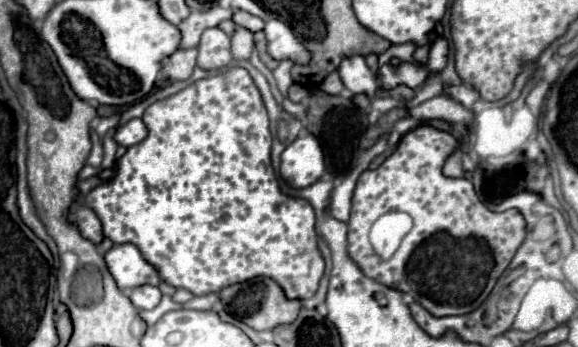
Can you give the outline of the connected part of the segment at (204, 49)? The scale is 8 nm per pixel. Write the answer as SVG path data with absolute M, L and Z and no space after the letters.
M211 27L209 31L203 31L201 41L199 41L197 65L203 71L219 73L221 69L229 67L231 61L233 61L233 57L231 57L229 35L223 33L219 27Z

